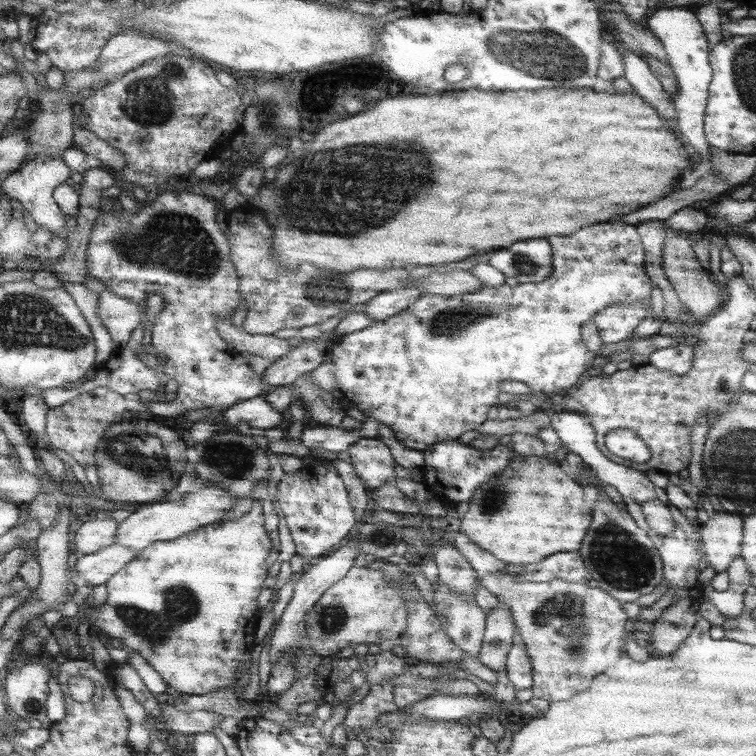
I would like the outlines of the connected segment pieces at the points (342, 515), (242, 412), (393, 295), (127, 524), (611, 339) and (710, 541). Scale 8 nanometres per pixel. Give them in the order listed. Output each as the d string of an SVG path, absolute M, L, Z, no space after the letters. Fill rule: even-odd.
M330 461L325 464L311 462L303 464L295 474L283 475L276 485L277 508L291 535L294 554L301 556L305 567L337 548L358 524L346 488L336 472Z
M259 396L225 409L223 418L227 428L236 428L240 422L244 422L265 431L279 426L283 422L283 413L275 410L265 396Z
M417 288L389 289L387 292L378 293L367 302L363 313L375 322L383 321L402 312L420 298L421 294Z
M207 484L196 492L185 494L179 501L163 500L161 503L145 504L119 523L115 544L121 544L140 553L152 544L178 539L201 527L219 523L224 520L227 510L235 508L235 504L235 496L217 484Z
M646 303L612 305L598 311L591 322L595 324L602 343L615 344L627 339L650 312L651 308Z
M715 514L713 518L702 518L700 524L701 550L707 566L715 573L725 571L729 562L738 556L743 536L743 522L735 514Z

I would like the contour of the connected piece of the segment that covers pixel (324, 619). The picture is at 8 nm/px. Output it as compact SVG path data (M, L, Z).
M353 565L341 580L326 588L315 604L307 610L303 618L303 632L311 650L321 658L331 654L335 656L341 648L347 648L347 646L354 648L358 644L377 645L385 639L397 640L405 628L405 622L407 622L405 599L401 597L399 589L393 587L393 583L387 583L384 580L382 570Z

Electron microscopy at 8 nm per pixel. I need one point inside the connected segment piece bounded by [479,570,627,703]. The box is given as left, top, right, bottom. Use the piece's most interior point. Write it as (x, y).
(571, 632)

